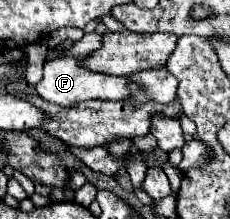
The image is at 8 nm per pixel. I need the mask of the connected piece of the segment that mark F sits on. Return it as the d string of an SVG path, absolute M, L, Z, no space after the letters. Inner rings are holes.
M62 56L56 60L48 60L44 64L44 78L36 84L38 96L52 104L62 104L62 106L74 106L84 100L124 100L134 92L138 86L132 84L124 76L108 76L108 74L98 74L90 72L86 68L80 68L80 58L74 56Z

